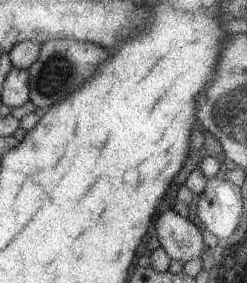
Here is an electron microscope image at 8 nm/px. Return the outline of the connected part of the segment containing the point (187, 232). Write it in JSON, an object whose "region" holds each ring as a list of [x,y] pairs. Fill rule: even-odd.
{"region":[[[173,209],[164,210],[154,223],[156,237],[171,260],[184,263],[206,252],[200,230]]]}

